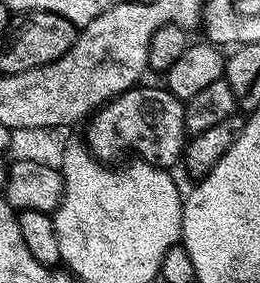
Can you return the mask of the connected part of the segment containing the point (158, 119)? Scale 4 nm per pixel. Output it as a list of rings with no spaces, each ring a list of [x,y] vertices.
[[[136,85],[122,91],[109,103],[104,103],[90,116],[85,146],[100,163],[115,165],[120,162],[119,150],[131,150],[132,156],[155,167],[171,169],[182,160],[183,148],[189,138],[185,129],[184,100],[173,97],[166,86]]]

